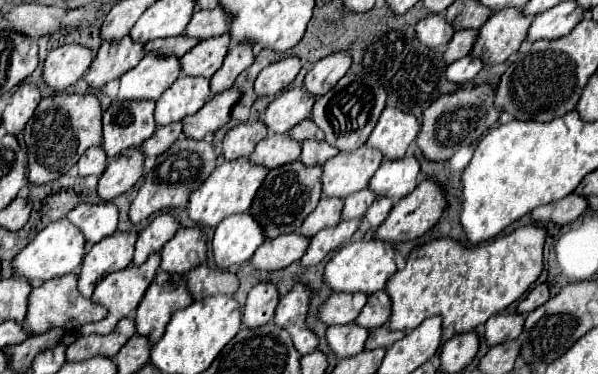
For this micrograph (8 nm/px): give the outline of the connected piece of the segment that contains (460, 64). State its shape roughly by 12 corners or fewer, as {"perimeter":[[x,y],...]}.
{"perimeter":[[464,57],[446,69],[450,83],[470,83],[482,61]]}

